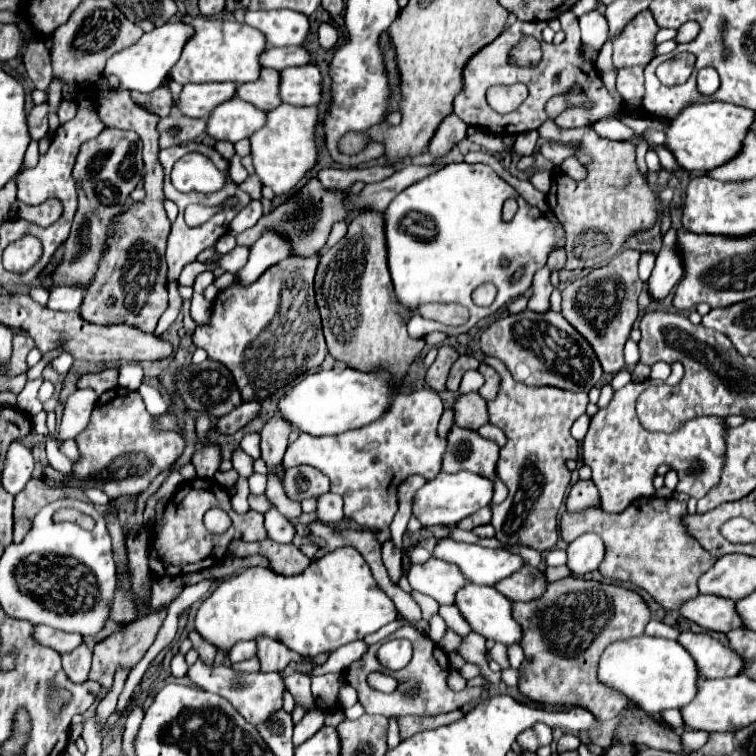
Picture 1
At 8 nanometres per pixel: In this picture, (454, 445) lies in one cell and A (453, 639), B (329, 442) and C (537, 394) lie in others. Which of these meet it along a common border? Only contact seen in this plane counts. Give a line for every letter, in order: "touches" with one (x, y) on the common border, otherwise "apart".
A: apart
B: touches (443, 454)
C: touches (497, 460)

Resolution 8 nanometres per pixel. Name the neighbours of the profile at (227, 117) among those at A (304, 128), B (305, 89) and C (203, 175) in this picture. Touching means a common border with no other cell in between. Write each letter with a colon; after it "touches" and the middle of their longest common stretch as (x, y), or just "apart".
A: touches (261, 126)
B: apart
C: apart

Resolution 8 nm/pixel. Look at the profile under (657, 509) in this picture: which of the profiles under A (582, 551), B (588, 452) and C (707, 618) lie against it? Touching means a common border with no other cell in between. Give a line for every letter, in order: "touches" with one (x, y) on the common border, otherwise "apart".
A: touches (600, 538)
B: touches (626, 507)
C: touches (688, 600)

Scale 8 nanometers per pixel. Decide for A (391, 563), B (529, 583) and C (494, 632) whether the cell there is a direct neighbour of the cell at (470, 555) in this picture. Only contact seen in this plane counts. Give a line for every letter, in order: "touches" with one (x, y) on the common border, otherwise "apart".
A: apart
B: touches (510, 574)
C: touches (481, 584)

